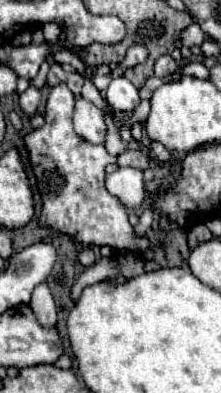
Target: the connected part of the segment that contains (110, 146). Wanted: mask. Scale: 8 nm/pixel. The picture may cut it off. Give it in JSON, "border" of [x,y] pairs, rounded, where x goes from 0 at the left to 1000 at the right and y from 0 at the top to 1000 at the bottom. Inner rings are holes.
{"border":[[[466,290],[475,295],[475,316],[484,316],[484,351],[475,351],[475,382],[502,392],[502,397],[538,397],[548,387],[575,382],[575,366],[548,356],[548,341],[538,341],[538,321],[511,310],[511,300],[493,290]]]}

